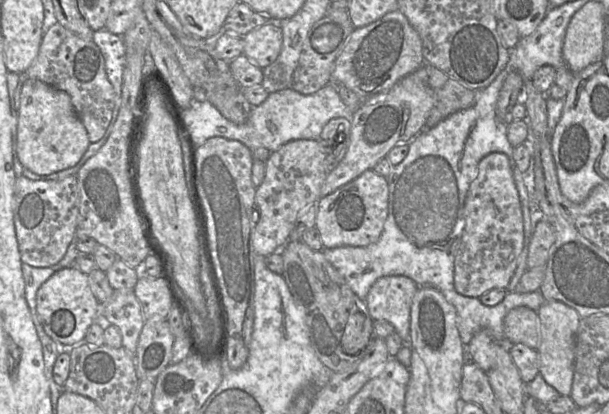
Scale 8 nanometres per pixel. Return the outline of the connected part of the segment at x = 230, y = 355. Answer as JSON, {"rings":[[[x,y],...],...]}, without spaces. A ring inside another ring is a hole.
{"rings":[[[211,137],[195,150],[194,183],[200,197],[206,222],[210,253],[222,293],[228,319],[228,342],[224,363],[226,369],[240,369],[247,361],[254,327],[254,259],[250,244],[251,231],[259,219],[255,204],[257,187],[251,175],[251,150],[237,140]]]}

